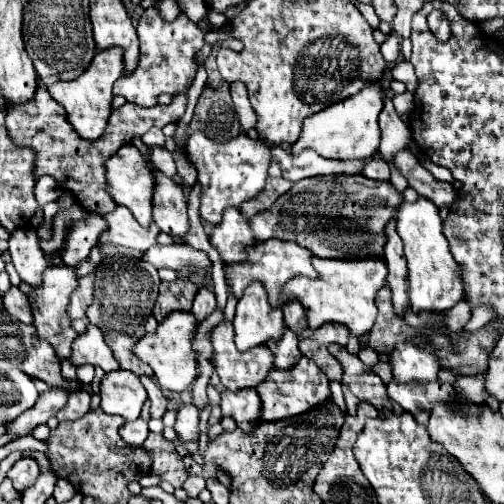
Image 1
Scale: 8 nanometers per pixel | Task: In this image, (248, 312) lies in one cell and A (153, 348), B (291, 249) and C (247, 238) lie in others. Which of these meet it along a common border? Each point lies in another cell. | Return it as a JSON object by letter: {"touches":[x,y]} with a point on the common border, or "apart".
{"A":"apart","B":{"touches":[265,292]},"C":"apart"}

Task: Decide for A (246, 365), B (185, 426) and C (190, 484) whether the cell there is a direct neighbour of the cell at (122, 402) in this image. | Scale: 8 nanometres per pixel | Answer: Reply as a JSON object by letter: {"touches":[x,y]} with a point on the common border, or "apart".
{"A":"apart","B":"apart","C":"apart"}

